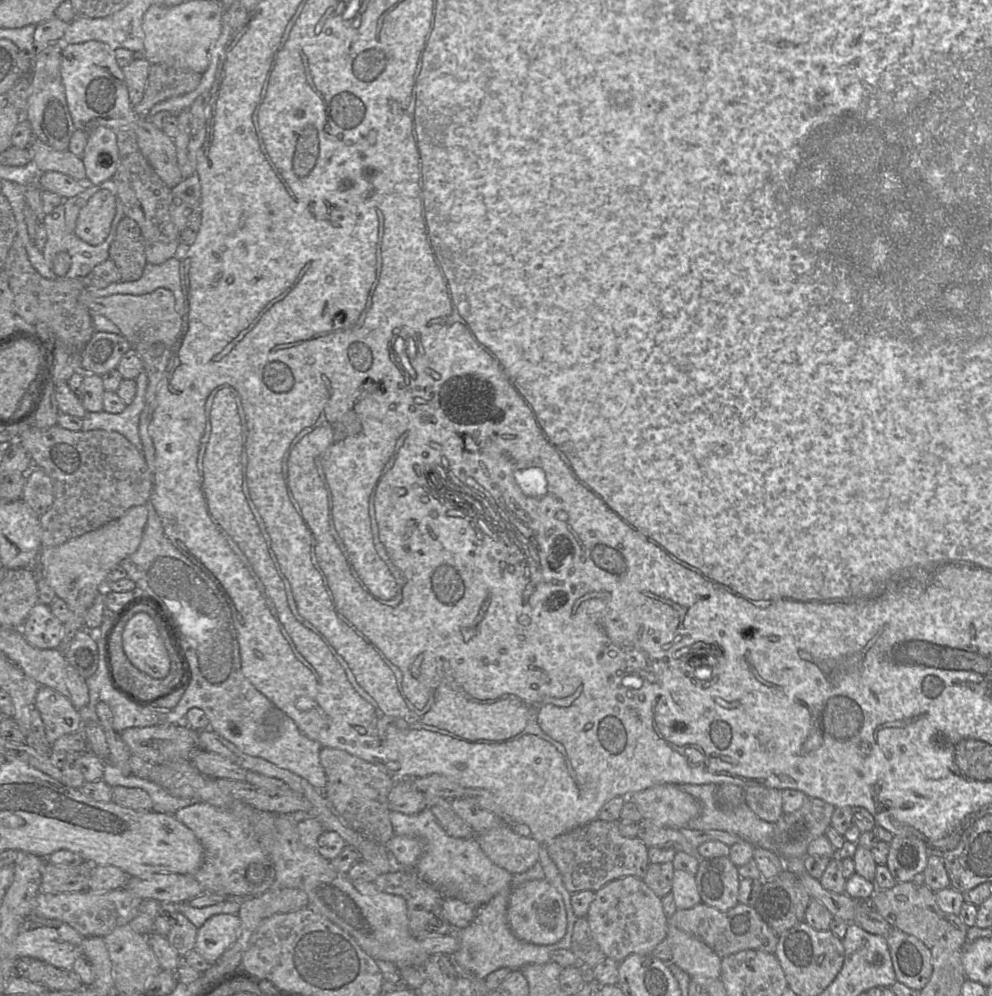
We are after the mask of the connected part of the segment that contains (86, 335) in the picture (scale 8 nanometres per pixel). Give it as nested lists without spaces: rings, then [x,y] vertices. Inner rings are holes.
[[[18,236],[13,240],[3,269],[13,294],[16,315],[31,325],[46,323],[56,339],[64,342],[73,352],[82,352],[95,332],[88,308],[79,302],[80,293],[89,286],[88,277],[58,277],[55,280],[42,277],[30,263]]]

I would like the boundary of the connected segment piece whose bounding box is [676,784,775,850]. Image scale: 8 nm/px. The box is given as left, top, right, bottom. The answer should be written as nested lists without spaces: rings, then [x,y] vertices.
[[[676,784],[679,788],[696,798],[702,806],[702,813],[688,824],[688,828],[698,830],[722,830],[736,834],[742,840],[748,841],[755,847],[774,850],[775,824],[759,818],[746,803],[733,810],[723,811],[718,808],[714,799],[716,784]]]

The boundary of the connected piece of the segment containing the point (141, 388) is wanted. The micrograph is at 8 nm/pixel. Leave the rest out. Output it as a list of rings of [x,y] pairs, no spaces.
[[[143,370],[136,378],[136,395],[131,404],[121,413],[112,414],[103,411],[86,412],[83,418],[82,431],[105,430],[114,431],[123,435],[140,452],[143,452],[139,436],[139,419],[145,404],[145,393],[148,377]]]

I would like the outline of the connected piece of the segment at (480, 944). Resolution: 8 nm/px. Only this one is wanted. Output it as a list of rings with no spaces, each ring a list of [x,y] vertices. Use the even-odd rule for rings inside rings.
[[[537,861],[528,871],[513,875],[510,887],[504,888],[486,904],[476,907],[475,917],[467,927],[454,929],[459,949],[451,956],[457,965],[479,979],[485,979],[490,973],[500,968],[519,970],[526,965],[548,963],[553,952],[570,949],[573,929],[569,931],[568,927],[564,937],[551,945],[536,945],[522,941],[516,938],[509,928],[507,907],[512,888],[530,880],[541,879],[545,879],[545,874],[541,864]]]

